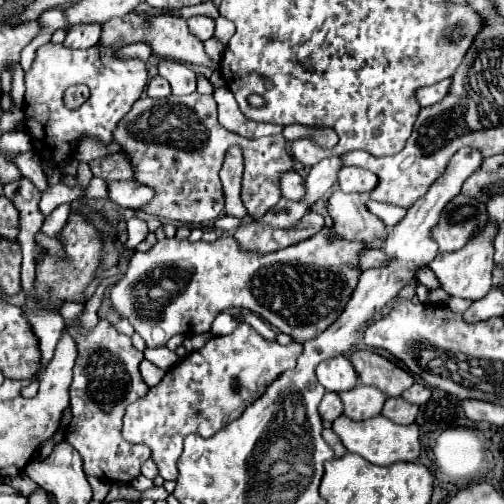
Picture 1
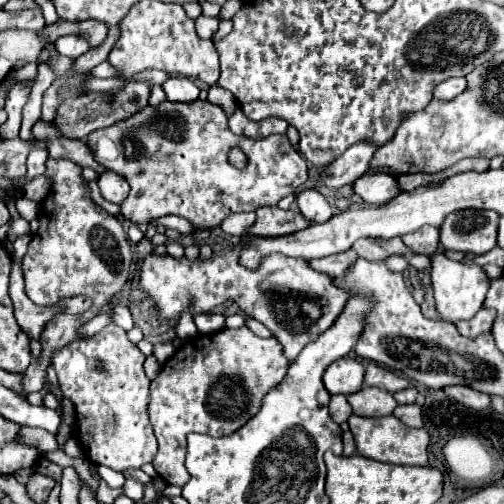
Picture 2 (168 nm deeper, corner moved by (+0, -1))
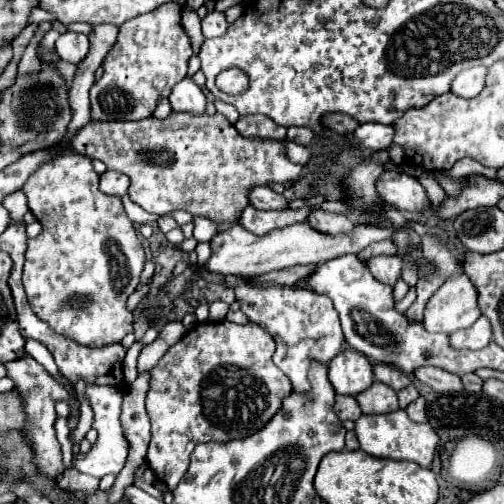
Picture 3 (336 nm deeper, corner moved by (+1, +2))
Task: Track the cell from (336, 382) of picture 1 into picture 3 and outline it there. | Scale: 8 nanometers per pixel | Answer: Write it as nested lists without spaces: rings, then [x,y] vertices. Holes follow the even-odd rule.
[[[345,349],[329,363],[329,381],[337,395],[357,395],[373,383],[373,365],[363,353]]]

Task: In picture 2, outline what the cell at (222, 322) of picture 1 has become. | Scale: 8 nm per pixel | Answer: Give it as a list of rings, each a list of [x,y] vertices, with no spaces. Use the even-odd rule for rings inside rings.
[[[204,312],[204,314],[196,314],[194,322],[198,326],[198,330],[202,334],[208,332],[218,332],[220,328],[224,328],[224,316],[222,314],[214,314],[214,312]]]

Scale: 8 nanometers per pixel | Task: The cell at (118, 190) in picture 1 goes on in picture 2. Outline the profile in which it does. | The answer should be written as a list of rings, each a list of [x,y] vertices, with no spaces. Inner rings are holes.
[[[106,170],[106,172],[100,174],[98,186],[100,186],[102,196],[106,200],[110,200],[110,202],[116,202],[116,204],[122,204],[124,198],[128,196],[128,190],[130,190],[128,182],[120,174],[110,172],[110,170]]]

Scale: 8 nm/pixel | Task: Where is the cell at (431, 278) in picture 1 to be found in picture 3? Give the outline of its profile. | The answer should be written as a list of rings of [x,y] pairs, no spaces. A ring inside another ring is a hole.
[[[375,255],[367,261],[367,267],[379,281],[395,285],[395,281],[401,277],[403,261],[399,255]]]

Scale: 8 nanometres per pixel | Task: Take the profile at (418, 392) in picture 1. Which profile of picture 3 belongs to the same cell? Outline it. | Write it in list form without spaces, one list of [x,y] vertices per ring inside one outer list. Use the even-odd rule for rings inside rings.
[[[409,385],[409,387],[401,389],[401,391],[397,393],[397,397],[399,397],[399,407],[401,407],[401,409],[405,409],[411,401],[415,401],[415,399],[419,397],[419,393],[417,393],[417,389],[415,389],[413,385]]]

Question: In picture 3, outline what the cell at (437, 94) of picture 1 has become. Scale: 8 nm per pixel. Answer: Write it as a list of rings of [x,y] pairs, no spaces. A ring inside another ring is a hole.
[[[473,67],[473,69],[467,69],[467,71],[459,73],[453,79],[451,91],[455,95],[459,95],[459,97],[475,97],[475,95],[479,95],[479,91],[485,87],[485,73],[487,73],[485,67]]]

